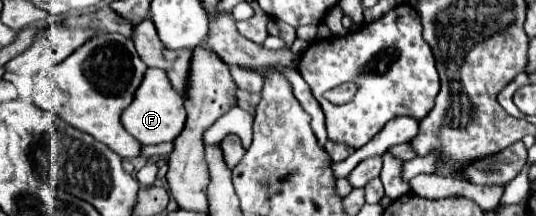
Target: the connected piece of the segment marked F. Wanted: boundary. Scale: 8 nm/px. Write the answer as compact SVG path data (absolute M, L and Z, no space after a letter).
M148 68L144 80L136 92L134 102L122 114L122 124L124 124L126 132L130 132L140 144L172 142L182 132L184 122L186 122L184 98L172 88L164 70Z

